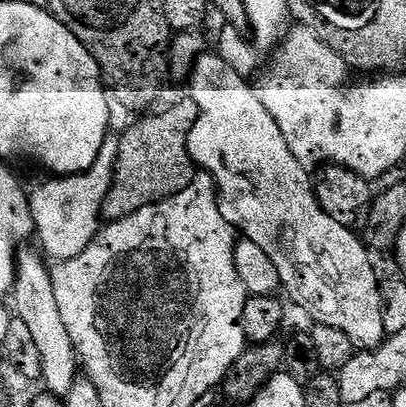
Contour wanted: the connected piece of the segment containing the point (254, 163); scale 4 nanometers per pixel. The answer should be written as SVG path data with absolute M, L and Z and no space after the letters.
M206 53L192 64L191 72L193 76L189 79L188 98L193 100L193 104L200 109L199 117L195 121L195 125L189 134L189 156L193 158L194 164L204 174L213 178L213 186L219 196L221 212L223 217L238 232L245 234L244 238L248 242L259 245L263 249L263 253L267 253L267 257L271 257L271 261L275 265L275 269L279 273L279 281L281 282L280 290L289 294L289 299L301 311L306 311L313 318L314 324L322 323L323 325L331 325L331 329L340 329L342 333L347 333L347 337L351 337L354 348L357 351L374 351L376 347L380 347L385 342L387 336L385 326L383 325L383 305L381 304L381 283L377 279L377 271L373 268L374 256L371 254L369 247L363 242L362 236L358 234L354 228L339 225L339 221L335 221L331 217L327 217L324 209L317 204L317 194L313 191L314 180L308 175L306 164L299 162L291 153L291 149L287 145L287 141L283 137L283 133L279 129L279 125L275 125L275 121L271 117L271 113L267 113L267 109L263 109L263 101L257 95L254 84L251 83L244 75L240 75L227 63L221 59L217 53Z

